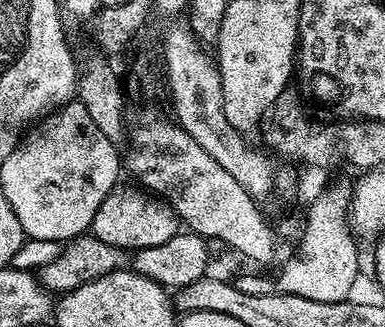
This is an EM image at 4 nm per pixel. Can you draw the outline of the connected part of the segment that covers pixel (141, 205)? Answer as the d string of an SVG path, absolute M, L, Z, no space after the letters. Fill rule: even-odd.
M117 183L102 201L91 223L91 233L103 243L117 246L128 251L138 251L145 247L167 243L179 232L181 223L167 201L156 197L142 186Z

